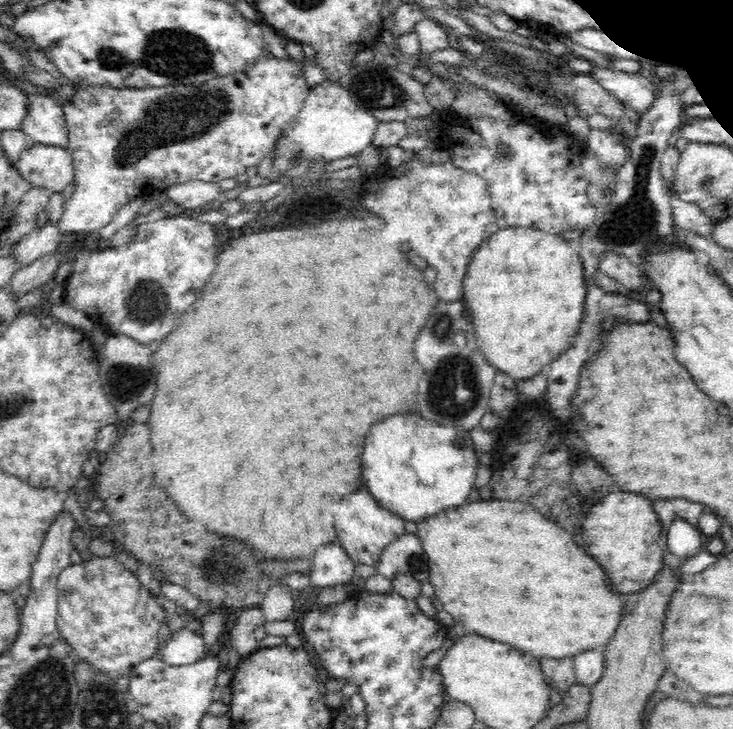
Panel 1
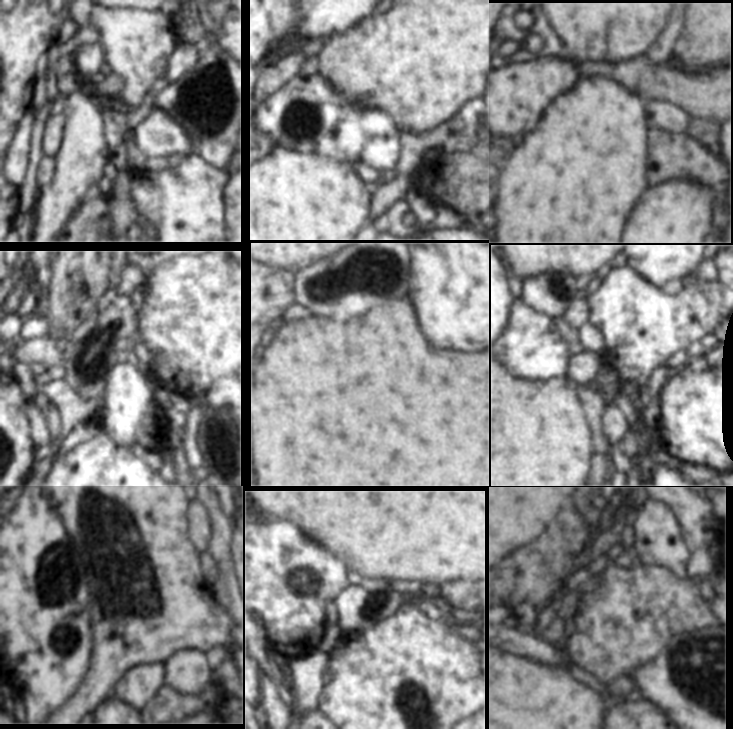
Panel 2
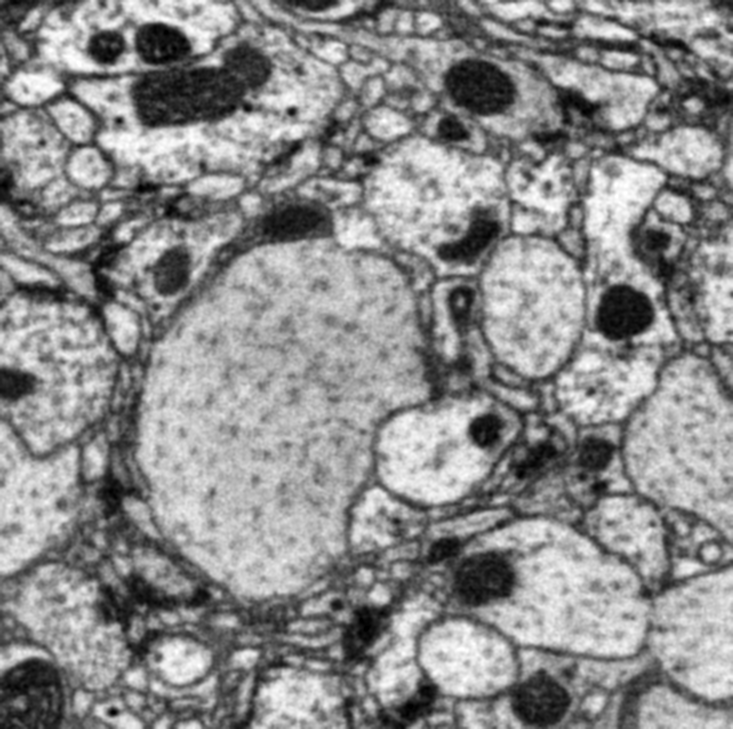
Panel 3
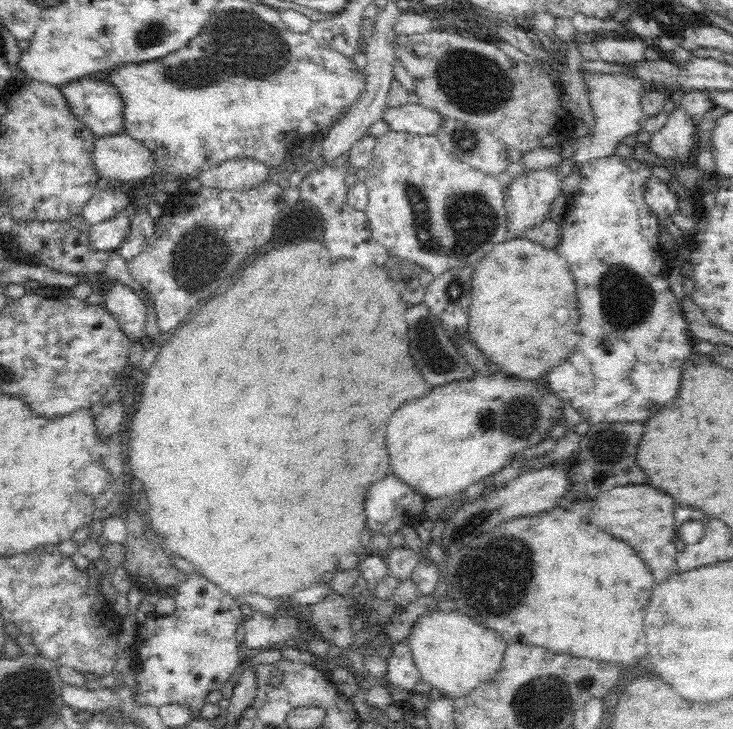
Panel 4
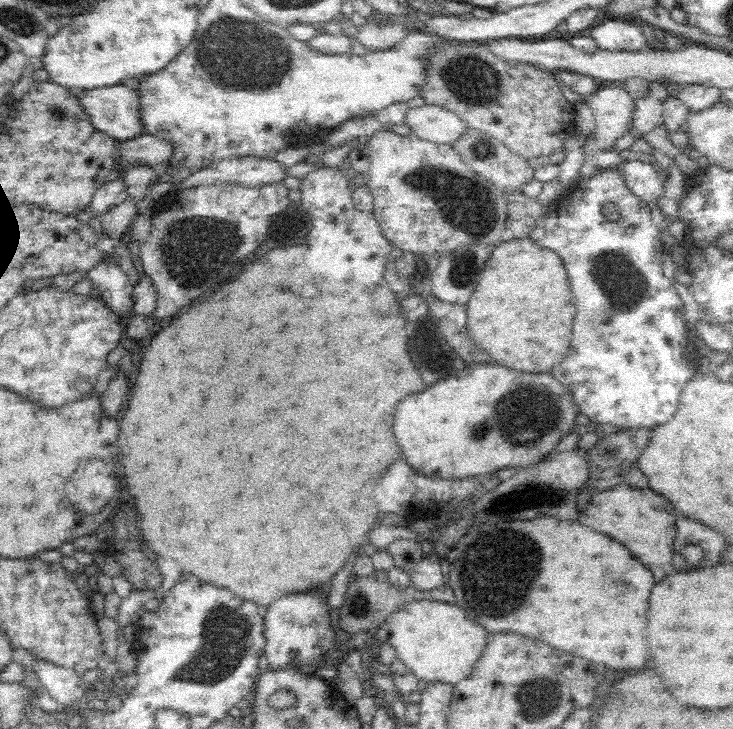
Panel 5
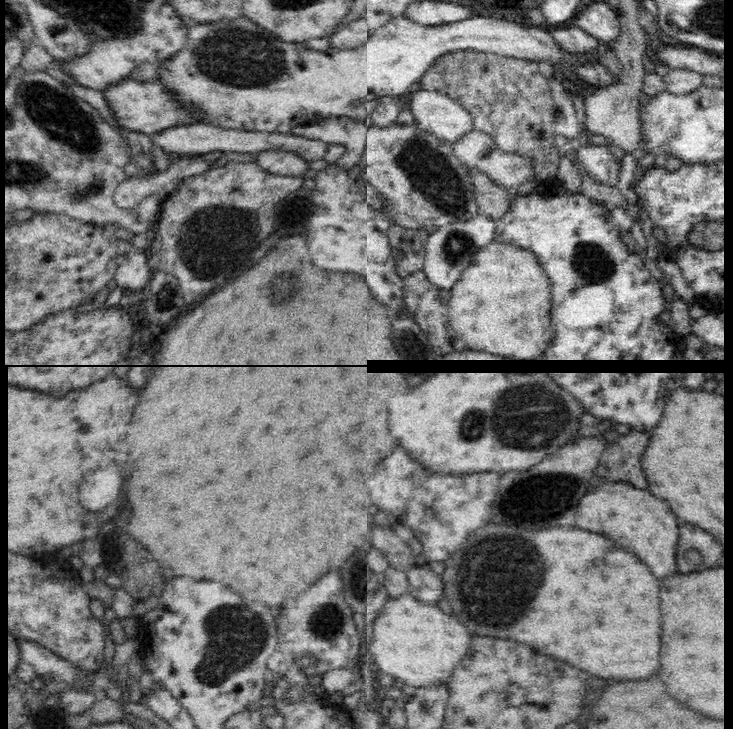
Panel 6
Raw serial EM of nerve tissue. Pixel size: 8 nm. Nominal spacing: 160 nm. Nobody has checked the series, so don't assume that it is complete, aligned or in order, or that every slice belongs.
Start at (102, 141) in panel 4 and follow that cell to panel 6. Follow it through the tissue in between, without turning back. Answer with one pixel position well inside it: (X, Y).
(195, 141)

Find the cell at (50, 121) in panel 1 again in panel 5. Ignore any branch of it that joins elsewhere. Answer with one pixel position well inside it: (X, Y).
(117, 111)

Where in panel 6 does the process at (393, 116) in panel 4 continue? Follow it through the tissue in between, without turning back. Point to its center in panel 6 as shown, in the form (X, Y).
(434, 111)

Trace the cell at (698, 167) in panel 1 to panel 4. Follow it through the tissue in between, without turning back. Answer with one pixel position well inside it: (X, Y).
(676, 140)

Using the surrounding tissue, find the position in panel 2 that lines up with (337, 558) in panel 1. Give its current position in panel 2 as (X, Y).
(573, 380)

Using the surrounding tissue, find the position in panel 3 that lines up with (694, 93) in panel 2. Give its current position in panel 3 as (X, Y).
(619, 711)

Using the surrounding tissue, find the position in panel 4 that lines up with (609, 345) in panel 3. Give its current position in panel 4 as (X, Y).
(608, 340)

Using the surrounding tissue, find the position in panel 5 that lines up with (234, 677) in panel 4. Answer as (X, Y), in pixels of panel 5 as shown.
(245, 683)

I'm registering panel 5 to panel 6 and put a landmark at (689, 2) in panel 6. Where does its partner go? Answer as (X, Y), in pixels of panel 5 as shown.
(708, 4)

